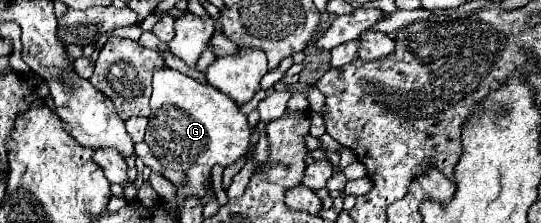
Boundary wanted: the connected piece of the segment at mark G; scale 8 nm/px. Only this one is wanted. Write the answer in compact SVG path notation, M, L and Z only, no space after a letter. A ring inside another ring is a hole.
M155 68L145 142L163 168L187 170L193 164L229 166L237 158L251 154L249 134L251 128L245 114L241 114L239 106L225 92L173 68Z

